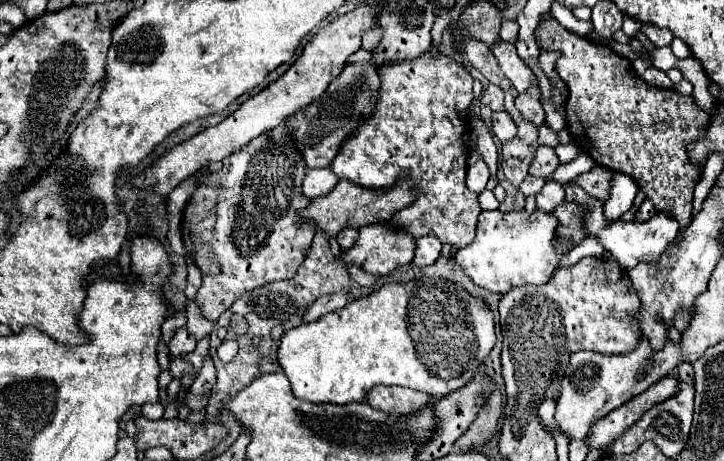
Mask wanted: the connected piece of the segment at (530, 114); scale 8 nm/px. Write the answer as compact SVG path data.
M528 89L524 95L516 97L516 109L522 113L522 117L534 125L544 123L544 109L540 105L540 89Z

